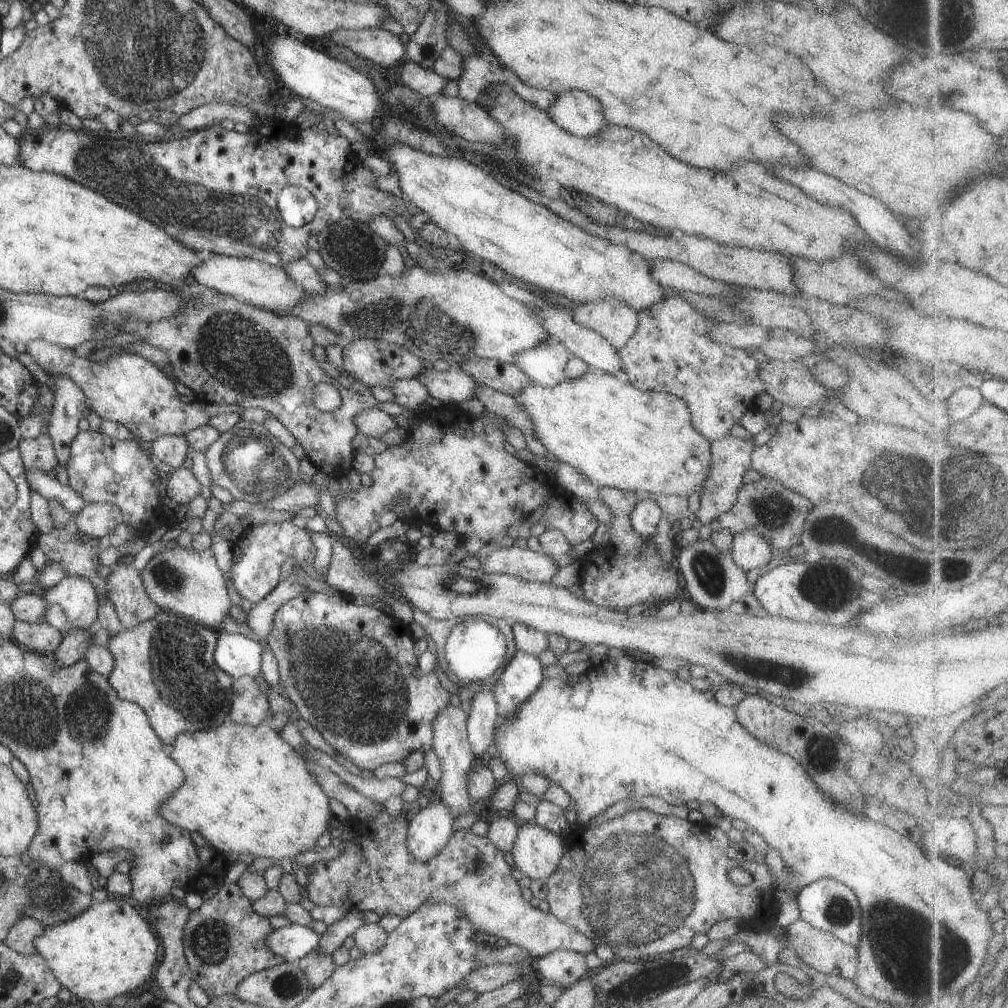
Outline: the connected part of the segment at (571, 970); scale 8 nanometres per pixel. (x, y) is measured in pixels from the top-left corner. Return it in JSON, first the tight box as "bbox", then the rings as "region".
{"bbox":[531,950,588,989],"region":[[[555,950],[531,963],[533,975],[539,981],[555,984],[562,989],[588,975],[584,956],[567,950]]]}

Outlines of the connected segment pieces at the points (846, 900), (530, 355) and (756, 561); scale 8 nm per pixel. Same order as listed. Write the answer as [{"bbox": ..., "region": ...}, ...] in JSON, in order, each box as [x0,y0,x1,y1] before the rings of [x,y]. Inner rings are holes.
[{"bbox":[796,878,861,948],"region":[[[821,878],[803,886],[796,895],[799,915],[812,928],[833,934],[840,942],[857,948],[861,932],[861,910],[855,894],[843,884]]]},{"bbox":[513,337,570,387],"region":[[[551,337],[541,346],[537,344],[535,348],[519,352],[513,358],[513,365],[527,374],[532,382],[551,387],[564,380],[563,369],[570,358],[565,346]]]},{"bbox":[730,528,771,577],"region":[[[747,528],[732,536],[730,554],[734,564],[753,577],[768,564],[771,549],[761,534],[757,534],[753,528]]]}]

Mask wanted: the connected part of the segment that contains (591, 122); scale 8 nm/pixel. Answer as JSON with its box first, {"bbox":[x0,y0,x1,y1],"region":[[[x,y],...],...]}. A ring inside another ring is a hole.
{"bbox":[546,90,608,138],"region":[[[575,90],[557,95],[546,114],[559,128],[581,138],[595,136],[603,126],[608,125],[599,102],[593,96]]]}

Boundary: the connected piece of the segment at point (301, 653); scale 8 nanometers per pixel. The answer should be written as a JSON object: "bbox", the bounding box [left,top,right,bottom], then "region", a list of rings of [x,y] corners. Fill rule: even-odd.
{"bbox":[267,591,453,771],"region":[[[305,591],[303,594],[291,598],[282,606],[279,606],[273,616],[271,630],[267,634],[267,643],[277,661],[279,681],[286,691],[288,700],[295,705],[295,711],[299,713],[299,716],[307,721],[323,737],[323,741],[329,744],[335,753],[341,755],[340,758],[347,759],[347,762],[351,762],[359,771],[373,771],[383,764],[401,761],[413,751],[419,750],[424,753],[427,750],[431,750],[433,742],[433,718],[437,716],[440,710],[449,705],[449,697],[453,693],[453,688],[446,684],[437,671],[420,676],[413,675],[418,657],[414,655],[416,641],[412,637],[408,625],[401,622],[401,620],[397,620],[396,616],[385,614],[381,610],[373,608],[373,606],[356,606],[350,598],[338,592],[325,594]]]}

